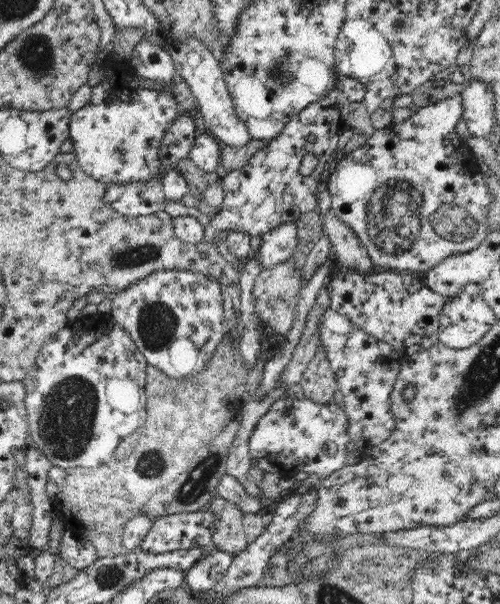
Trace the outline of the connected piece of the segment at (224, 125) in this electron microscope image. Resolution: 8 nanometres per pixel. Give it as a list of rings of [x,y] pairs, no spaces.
[[[197,39],[190,40],[190,50],[186,52],[175,52],[173,53],[169,48],[169,53],[172,53],[172,61],[174,62],[174,69],[176,70],[177,76],[180,76],[192,92],[192,95],[196,100],[196,113],[203,116],[203,123],[208,132],[213,133],[214,137],[218,141],[223,141],[226,145],[241,147],[245,145],[251,138],[252,135],[249,133],[247,126],[242,120],[239,120],[239,115],[236,114],[234,109],[234,103],[231,100],[230,93],[226,87],[224,81],[224,74],[221,70],[220,63],[215,60],[215,57],[211,55],[211,52],[207,51],[207,46],[203,46],[201,41]]]

